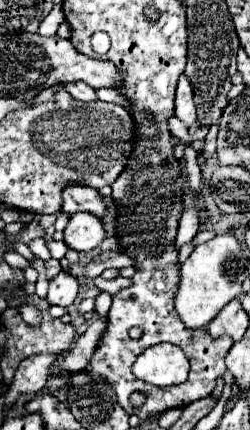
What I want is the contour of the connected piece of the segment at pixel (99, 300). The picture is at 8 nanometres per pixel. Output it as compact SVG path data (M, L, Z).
M101 292L101 294L95 298L95 312L97 312L99 316L107 316L109 306L111 306L111 294Z

